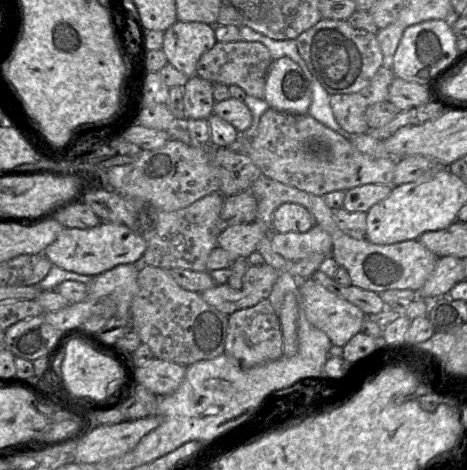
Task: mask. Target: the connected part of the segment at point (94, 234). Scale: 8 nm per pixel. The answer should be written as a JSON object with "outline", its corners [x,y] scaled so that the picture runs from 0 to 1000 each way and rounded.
{"outline":[[[216,472],[188,485],[137,485],[120,511],[101,523],[92,543],[124,568],[188,589],[218,583],[259,562],[287,562],[300,553],[315,517],[300,500],[255,474]]]}

